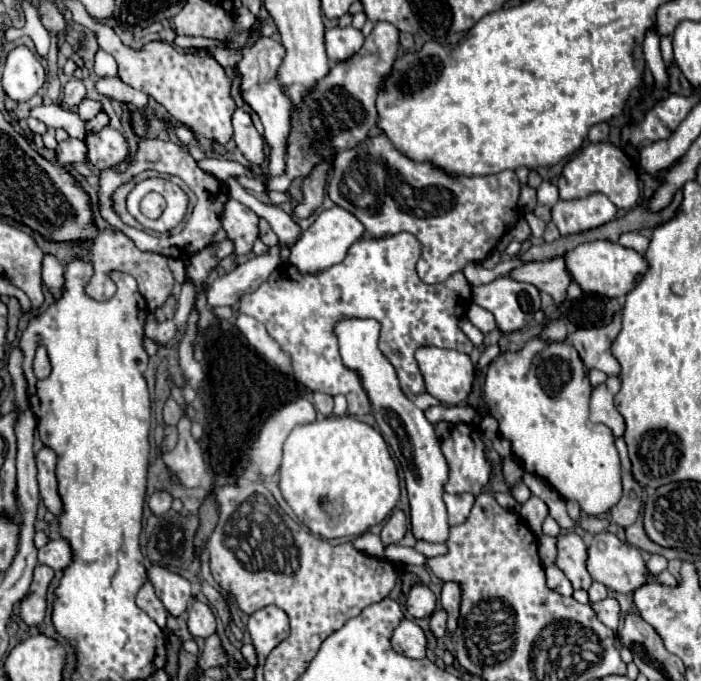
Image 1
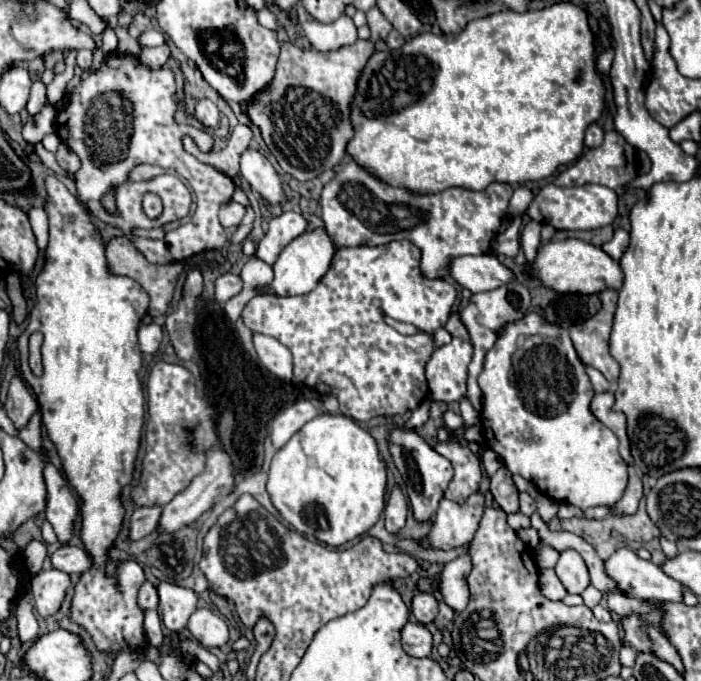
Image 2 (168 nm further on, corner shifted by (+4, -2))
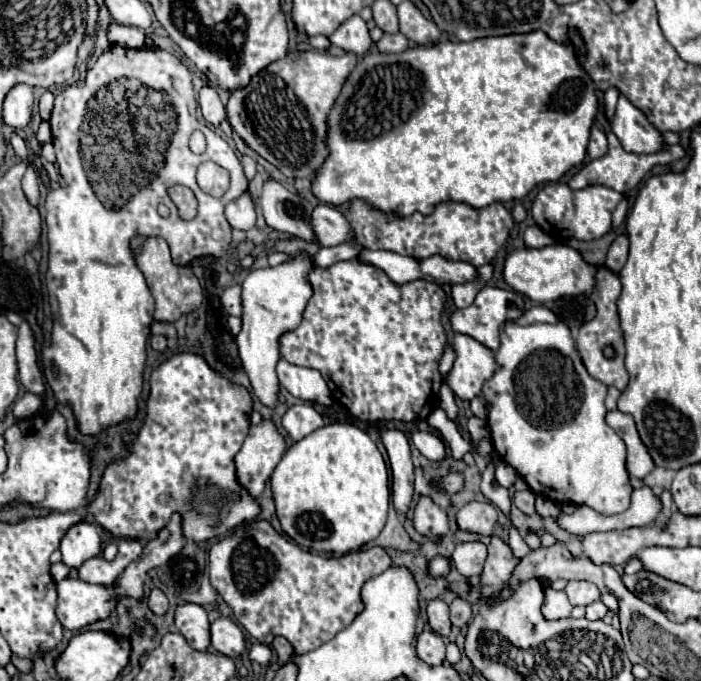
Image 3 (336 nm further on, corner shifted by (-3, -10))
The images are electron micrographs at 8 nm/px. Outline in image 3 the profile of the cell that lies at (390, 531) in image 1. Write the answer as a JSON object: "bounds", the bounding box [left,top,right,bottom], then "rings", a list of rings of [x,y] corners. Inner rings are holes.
{"bounds":[381,429,413,513],"rings":[[[389,429],[381,433],[381,441],[389,455],[391,465],[391,497],[397,511],[405,513],[411,503],[413,495],[413,463],[411,463],[411,451],[409,451],[409,439],[399,429]]]}

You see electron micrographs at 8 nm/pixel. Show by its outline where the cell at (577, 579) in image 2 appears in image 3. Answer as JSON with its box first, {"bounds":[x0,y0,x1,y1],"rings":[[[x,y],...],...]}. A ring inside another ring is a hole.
{"bounds":[565,581,599,605],"rings":[[[569,581],[567,583],[567,589],[565,589],[569,601],[573,605],[589,605],[589,603],[595,603],[599,599],[599,589],[589,583],[589,581]]]}

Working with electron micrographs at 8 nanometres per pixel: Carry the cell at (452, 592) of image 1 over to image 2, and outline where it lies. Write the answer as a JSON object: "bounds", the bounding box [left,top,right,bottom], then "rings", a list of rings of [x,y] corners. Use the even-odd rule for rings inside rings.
{"bounds":[440,555,472,611],"rings":[[[460,555],[458,559],[446,563],[442,569],[440,593],[444,603],[448,603],[448,607],[452,607],[454,611],[464,611],[468,605],[470,591],[468,591],[466,577],[470,575],[470,569],[472,565],[468,555]]]}

